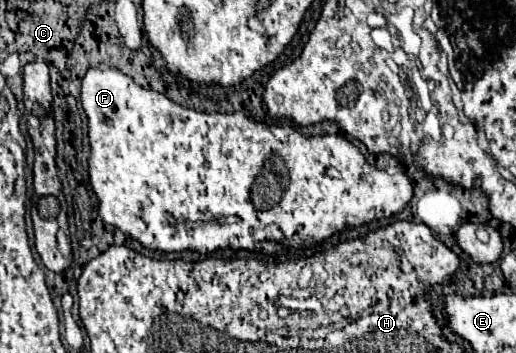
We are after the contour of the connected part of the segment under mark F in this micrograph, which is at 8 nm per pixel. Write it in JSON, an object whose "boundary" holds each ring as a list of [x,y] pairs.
{"boundary":[[[105,67],[105,69],[89,69],[83,77],[83,87],[81,87],[81,103],[89,119],[89,143],[91,143],[91,157],[89,157],[89,179],[91,187],[99,199],[99,215],[105,223],[121,229],[125,235],[137,239],[149,249],[159,249],[159,251],[185,251],[185,249],[197,249],[197,251],[209,251],[213,253],[215,249],[249,249],[253,251],[259,241],[279,241],[279,239],[289,239],[293,245],[293,251],[301,247],[315,245],[327,237],[331,237],[335,231],[345,229],[345,227],[359,227],[365,221],[373,219],[385,219],[401,209],[411,201],[413,197],[413,187],[410,179],[403,171],[389,173],[383,169],[377,169],[367,163],[363,153],[345,137],[341,135],[321,135],[321,137],[305,137],[291,125],[269,125],[269,123],[259,123],[255,117],[251,117],[247,111],[239,113],[203,113],[195,111],[189,107],[183,107],[169,97],[153,91],[153,89],[143,89],[133,81],[133,77],[121,73],[119,69]]]}

